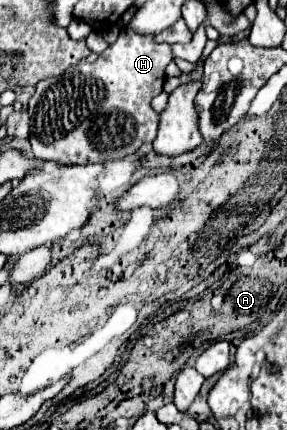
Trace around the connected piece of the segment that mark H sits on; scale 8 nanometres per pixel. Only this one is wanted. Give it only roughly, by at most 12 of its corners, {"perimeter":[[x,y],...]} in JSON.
{"perimeter":[[122,28],[96,62],[36,84],[40,160],[152,142],[168,44]]}

